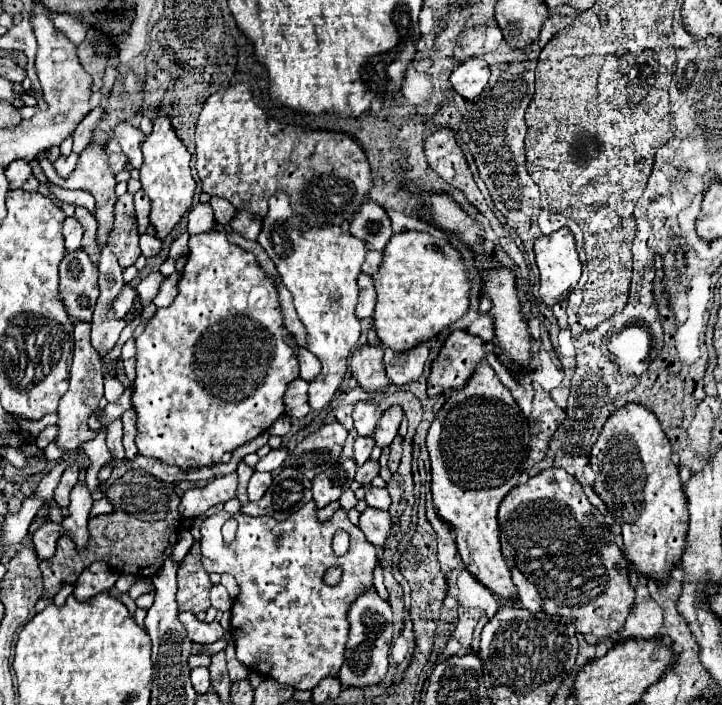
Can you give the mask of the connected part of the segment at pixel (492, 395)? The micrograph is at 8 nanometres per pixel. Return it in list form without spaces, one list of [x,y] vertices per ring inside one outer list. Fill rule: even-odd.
[[[481,362],[481,364],[475,368],[475,372],[473,372],[471,378],[467,380],[465,388],[451,390],[451,392],[449,392],[445,404],[443,404],[441,410],[437,412],[437,416],[435,416],[435,420],[433,420],[433,424],[431,424],[431,428],[429,428],[429,434],[427,434],[427,450],[429,450],[429,458],[431,458],[431,476],[433,476],[433,478],[431,478],[431,494],[433,494],[435,510],[437,510],[437,514],[439,514],[439,516],[451,526],[451,530],[457,534],[457,548],[459,548],[459,554],[461,554],[461,558],[463,558],[467,570],[475,576],[477,582],[481,582],[481,584],[483,584],[483,586],[485,586],[485,588],[487,588],[487,590],[489,590],[499,602],[503,602],[503,604],[507,604],[507,602],[513,604],[513,602],[515,602],[515,598],[517,598],[517,588],[515,588],[515,584],[511,582],[511,570],[509,570],[509,566],[507,566],[507,562],[505,562],[505,558],[503,558],[503,554],[501,554],[501,544],[499,544],[499,524],[497,524],[497,508],[499,508],[501,500],[507,496],[507,492],[509,492],[513,486],[519,484],[519,476],[521,476],[521,472],[525,470],[525,462],[527,462],[527,454],[529,454],[529,440],[531,440],[531,434],[529,434],[527,418],[523,416],[523,412],[521,412],[521,408],[515,404],[511,392],[503,386],[503,382],[497,378],[495,370],[493,370],[487,362]],[[485,440],[495,440],[495,442],[489,446],[487,454],[479,456],[481,452],[471,452],[471,450],[477,448],[477,444],[481,444],[481,442],[485,442]]]

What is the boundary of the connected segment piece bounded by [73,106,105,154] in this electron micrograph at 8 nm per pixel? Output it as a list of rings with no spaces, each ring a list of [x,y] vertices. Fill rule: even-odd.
[[[99,106],[99,108],[91,110],[91,112],[77,124],[77,128],[75,128],[75,132],[73,132],[73,140],[75,140],[75,142],[73,142],[73,152],[75,152],[75,154],[79,154],[79,152],[89,144],[89,140],[91,140],[93,132],[95,132],[99,120],[103,118],[103,114],[105,114],[105,110]]]

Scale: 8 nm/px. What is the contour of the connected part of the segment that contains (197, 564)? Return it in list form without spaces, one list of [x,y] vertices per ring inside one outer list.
[[[195,518],[195,522],[191,524],[191,534],[195,538],[189,554],[185,556],[185,560],[179,566],[177,572],[177,582],[179,582],[179,590],[177,590],[177,604],[179,604],[179,612],[207,612],[211,608],[209,602],[209,590],[211,590],[211,578],[205,572],[203,564],[201,564],[201,546],[199,546],[199,524],[201,518]]]

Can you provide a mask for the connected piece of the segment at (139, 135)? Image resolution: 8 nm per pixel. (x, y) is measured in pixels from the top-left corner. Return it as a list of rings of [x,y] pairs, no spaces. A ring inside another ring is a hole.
[[[119,122],[113,130],[113,136],[119,142],[121,150],[129,156],[131,166],[139,168],[143,164],[143,154],[141,154],[139,146],[145,140],[145,134],[137,126],[133,126],[131,122]]]

